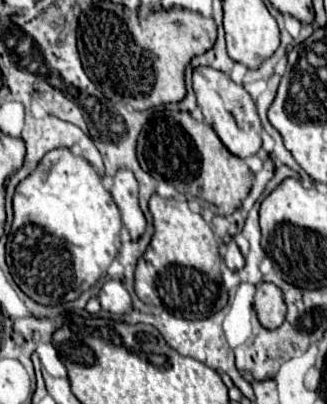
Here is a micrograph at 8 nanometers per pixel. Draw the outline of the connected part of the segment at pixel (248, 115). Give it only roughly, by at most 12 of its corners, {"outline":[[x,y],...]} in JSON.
{"outline":[[197,67],[205,123],[241,159],[257,155],[263,127],[239,83]]}

